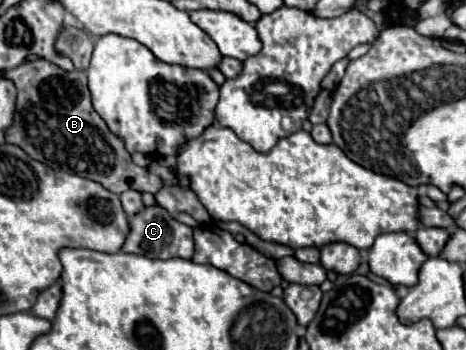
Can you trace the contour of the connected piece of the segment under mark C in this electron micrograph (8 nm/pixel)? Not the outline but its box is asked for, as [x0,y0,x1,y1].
[123,206,193,260]

